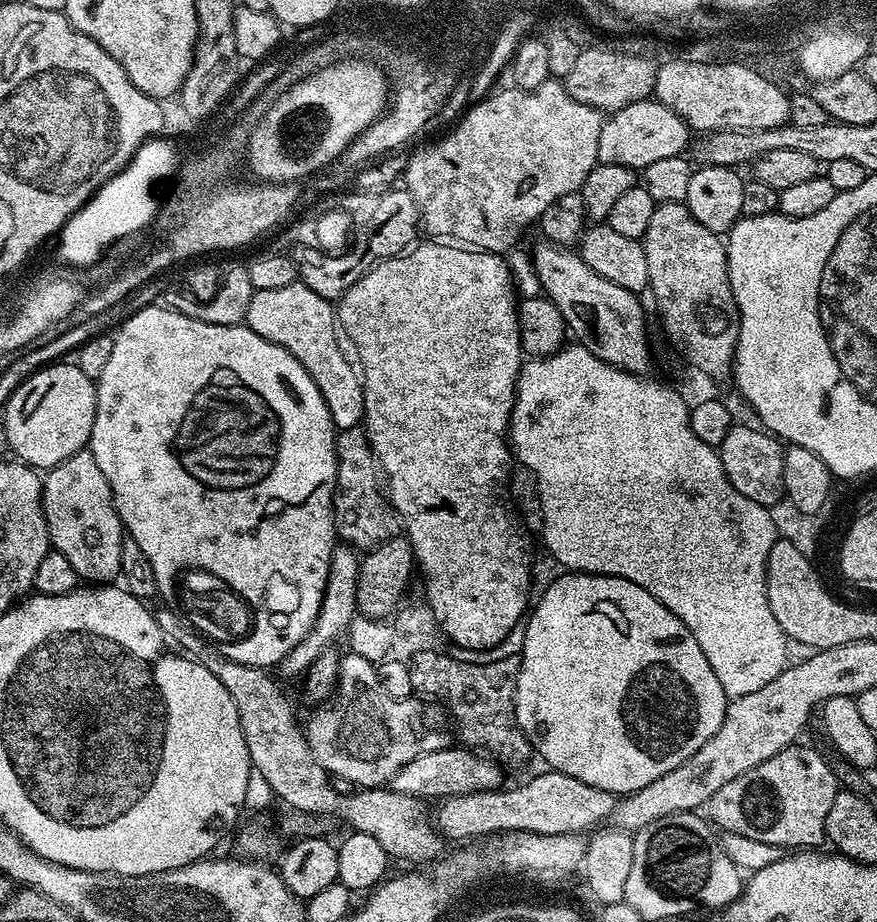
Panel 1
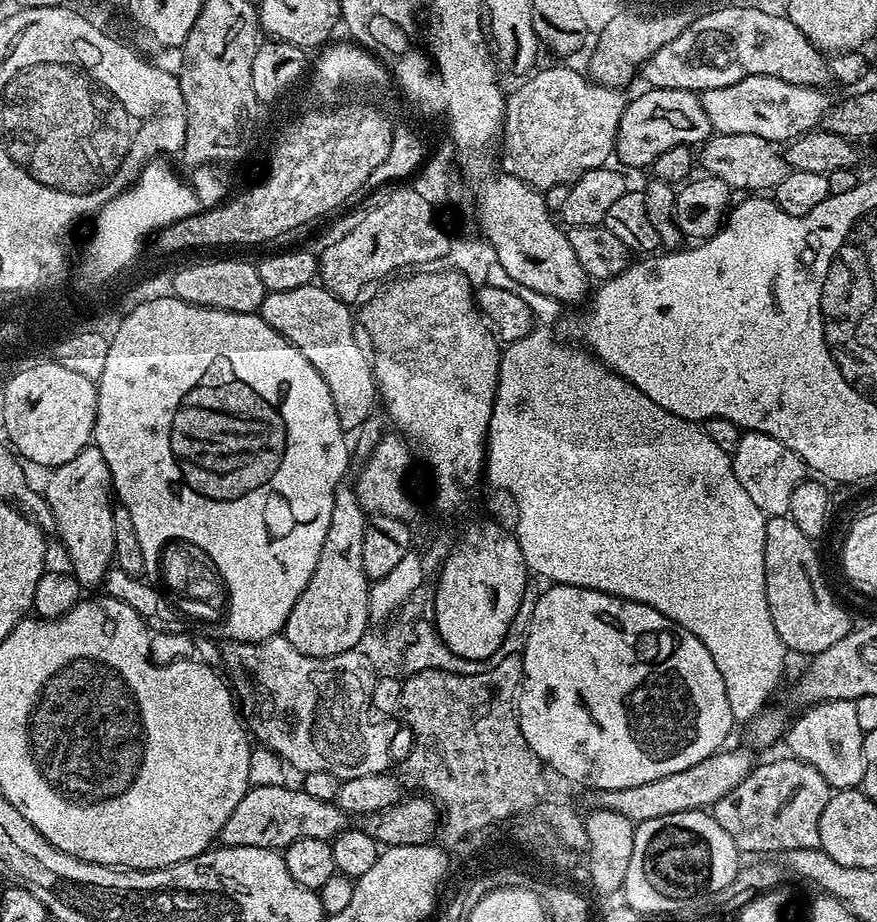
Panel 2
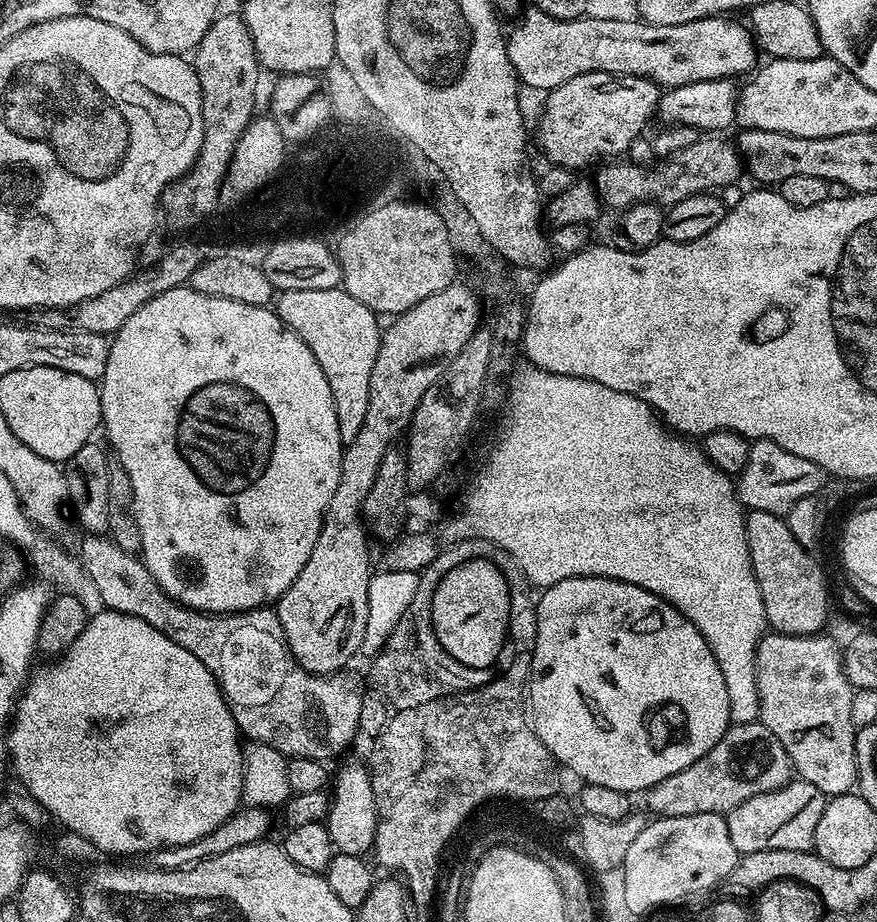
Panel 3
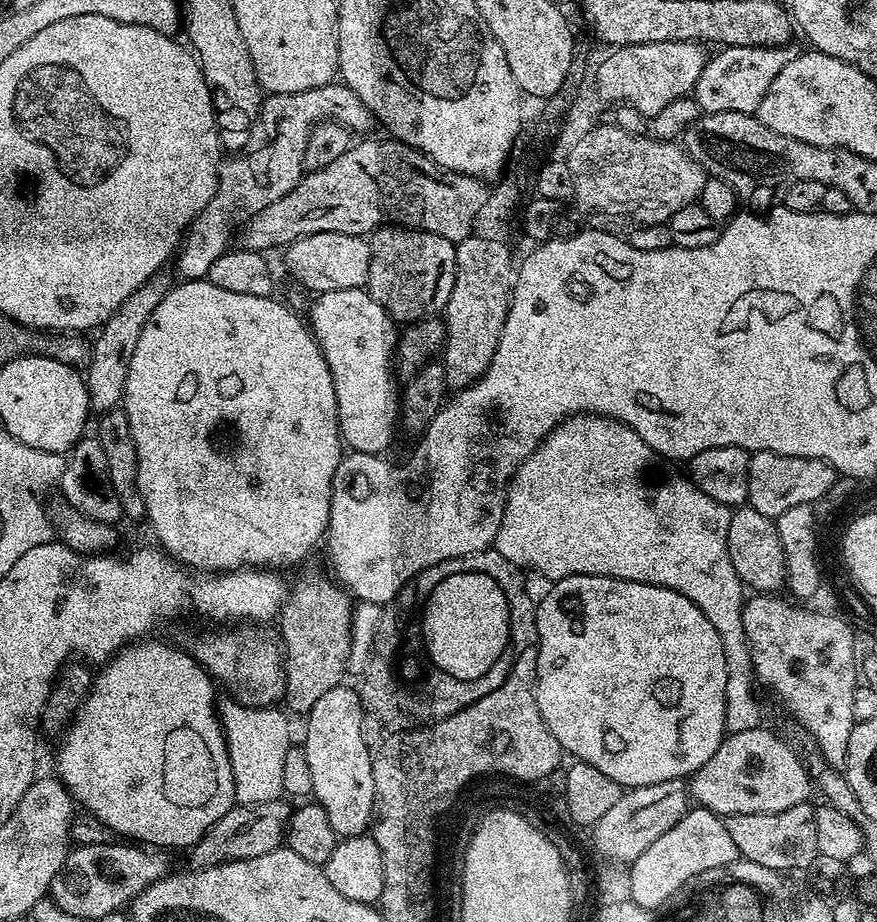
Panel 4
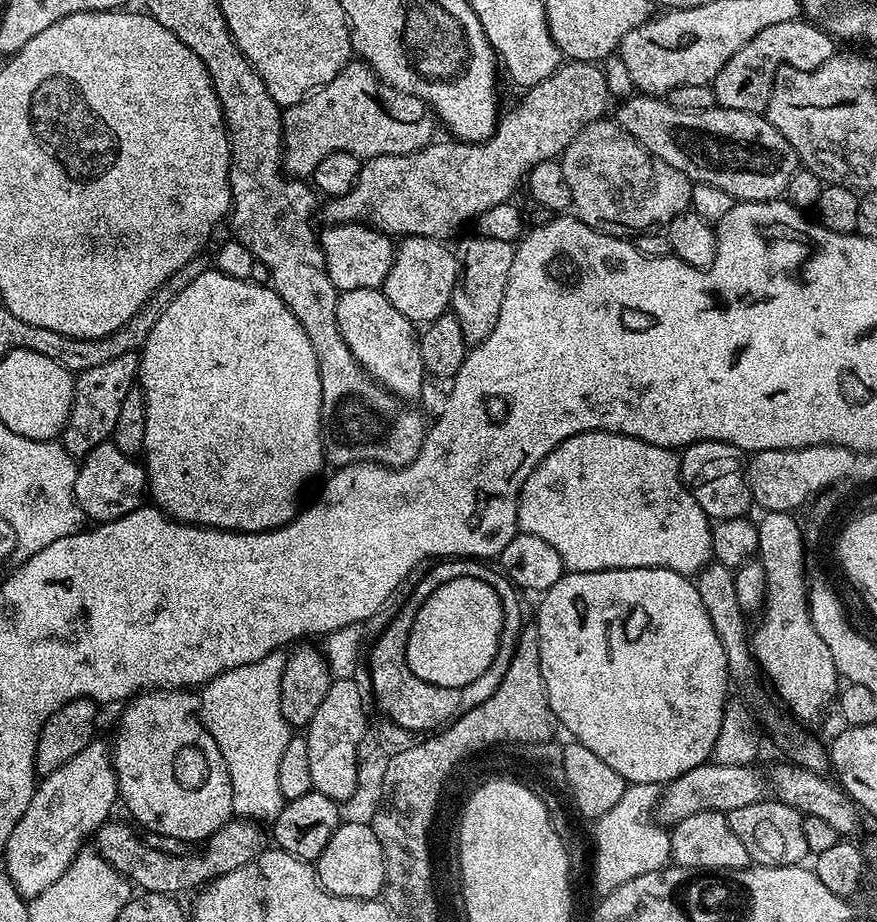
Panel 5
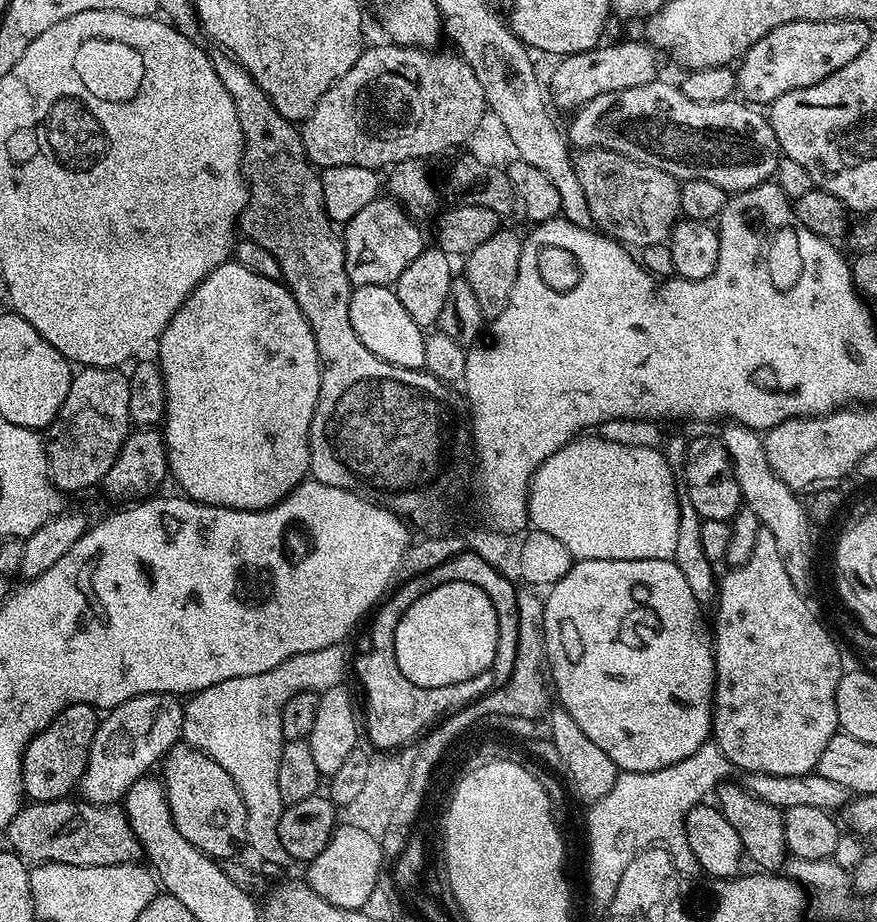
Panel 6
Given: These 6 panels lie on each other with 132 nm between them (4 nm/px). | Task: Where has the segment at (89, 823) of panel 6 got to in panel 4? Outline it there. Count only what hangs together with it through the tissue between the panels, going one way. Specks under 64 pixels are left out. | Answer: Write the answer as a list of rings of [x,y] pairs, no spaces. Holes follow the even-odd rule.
[[[281,798],[257,804],[236,804],[229,812],[222,814],[210,830],[206,830],[199,842],[192,845],[193,869],[209,868],[219,864],[238,862],[246,858],[258,858],[262,854],[270,854],[270,850],[281,847],[285,843],[288,830],[288,819],[294,811],[287,799]]]

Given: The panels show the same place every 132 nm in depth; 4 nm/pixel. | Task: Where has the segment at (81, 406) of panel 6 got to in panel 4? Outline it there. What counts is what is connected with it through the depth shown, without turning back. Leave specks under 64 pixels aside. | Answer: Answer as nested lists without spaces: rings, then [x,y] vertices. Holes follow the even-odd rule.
[[[164,270],[154,273],[141,288],[130,294],[130,298],[126,298],[126,302],[122,302],[122,306],[118,306],[118,310],[114,310],[114,314],[110,314],[107,322],[101,324],[95,333],[96,341],[91,341],[86,365],[88,406],[93,413],[109,412],[123,401],[130,358],[134,358],[134,346],[138,346],[142,326],[146,326],[150,314],[154,314],[154,306],[158,306],[158,302],[162,302],[164,295],[174,286],[173,277],[166,273]]]

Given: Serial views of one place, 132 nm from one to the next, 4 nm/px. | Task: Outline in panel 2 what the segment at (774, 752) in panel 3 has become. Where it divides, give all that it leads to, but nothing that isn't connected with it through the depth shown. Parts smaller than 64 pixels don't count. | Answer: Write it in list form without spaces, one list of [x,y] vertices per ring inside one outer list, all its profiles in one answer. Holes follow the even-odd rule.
[[[725,747],[715,752],[710,758],[702,758],[702,762],[694,762],[690,770],[678,770],[678,774],[666,774],[666,778],[654,778],[654,782],[642,782],[642,786],[626,786],[622,790],[593,791],[592,804],[614,810],[630,818],[633,824],[650,822],[650,818],[662,818],[666,814],[682,814],[697,810],[711,809],[718,798],[726,798],[742,778],[752,772],[754,759],[747,752],[749,749]]]

